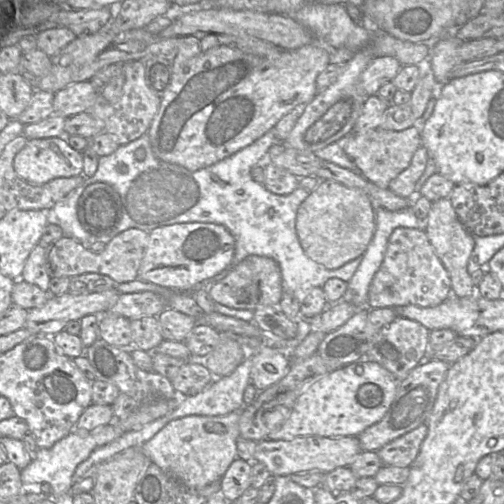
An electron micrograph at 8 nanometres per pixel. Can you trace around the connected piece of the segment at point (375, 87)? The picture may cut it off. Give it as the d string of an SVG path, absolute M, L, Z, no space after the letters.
M394 57L374 58L359 77L361 94L366 97L377 94L381 86L395 78L401 67L402 64Z

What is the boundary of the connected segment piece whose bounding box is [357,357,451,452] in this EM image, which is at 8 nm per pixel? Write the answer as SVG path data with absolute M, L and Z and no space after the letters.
M423 357L406 378L398 382L398 388L393 402L383 418L367 427L357 437L361 450L377 451L384 445L425 424L436 402L438 388L444 380L451 364L441 360L431 360Z

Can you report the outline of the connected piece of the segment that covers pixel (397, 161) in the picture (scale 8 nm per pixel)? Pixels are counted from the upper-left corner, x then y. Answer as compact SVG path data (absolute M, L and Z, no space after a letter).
M412 126L403 131L378 127L366 132L352 132L339 141L344 152L359 169L359 173L382 189L388 189L390 182L408 168L414 153L422 146L419 126Z

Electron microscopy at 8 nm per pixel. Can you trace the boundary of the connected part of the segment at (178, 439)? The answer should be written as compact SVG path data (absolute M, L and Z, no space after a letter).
M241 411L224 416L191 415L173 420L139 449L165 474L187 487L201 488L220 481L236 459Z

